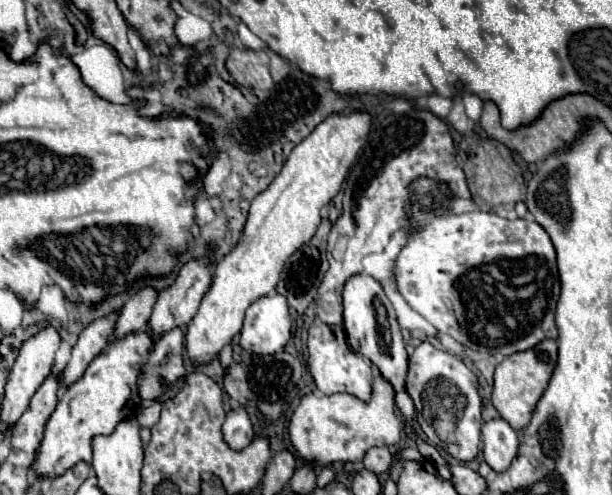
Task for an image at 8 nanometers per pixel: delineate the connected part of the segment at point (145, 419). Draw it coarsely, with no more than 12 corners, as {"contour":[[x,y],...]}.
{"contour":[[161,402],[137,412],[141,428],[151,428],[159,420]]}

